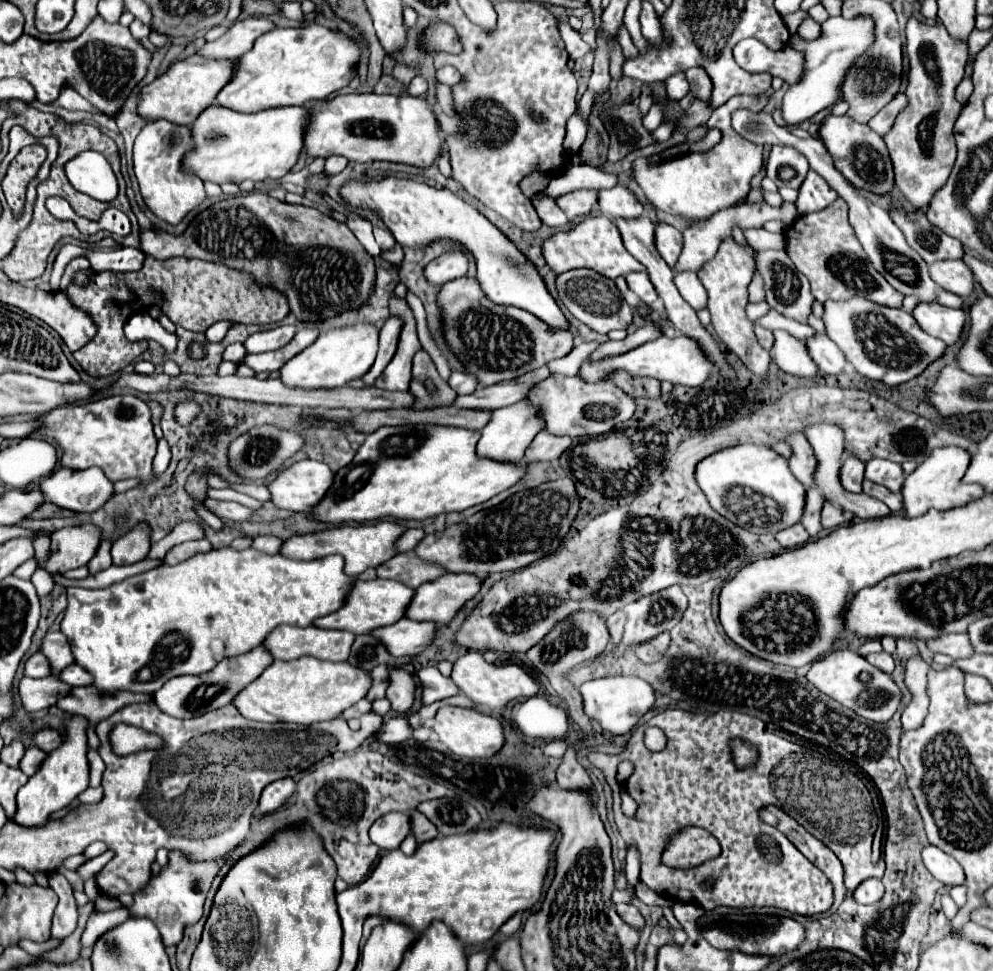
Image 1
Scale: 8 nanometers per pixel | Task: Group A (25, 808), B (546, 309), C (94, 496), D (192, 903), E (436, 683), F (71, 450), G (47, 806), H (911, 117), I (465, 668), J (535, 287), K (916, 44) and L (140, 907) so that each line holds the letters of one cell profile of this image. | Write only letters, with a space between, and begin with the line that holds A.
A G
B J
C
D L
E
F
H K
I

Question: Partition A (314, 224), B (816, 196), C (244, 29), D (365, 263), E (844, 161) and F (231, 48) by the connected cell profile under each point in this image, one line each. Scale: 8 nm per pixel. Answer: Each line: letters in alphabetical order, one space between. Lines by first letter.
A D
B
C F
E

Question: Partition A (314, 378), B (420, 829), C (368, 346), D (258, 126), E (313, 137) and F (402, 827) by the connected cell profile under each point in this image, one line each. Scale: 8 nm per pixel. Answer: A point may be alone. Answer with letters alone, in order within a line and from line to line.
A C
B
D
E
F

